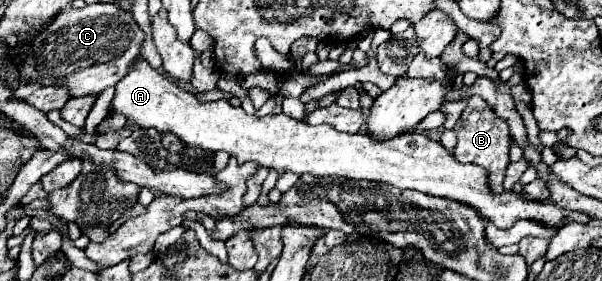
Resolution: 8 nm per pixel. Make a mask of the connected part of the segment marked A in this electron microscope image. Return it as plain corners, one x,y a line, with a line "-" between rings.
138,58
126,78
116,84
112,112
124,114
130,122
142,128
156,128
158,132
172,132
184,144
202,150
224,150
238,162
258,162
278,172
296,172
312,176
340,176
348,180
370,180
390,184
398,190
418,190
428,196
448,198
462,202
480,212
496,228
510,228
518,220
534,220
548,228
562,228
568,222
586,222
580,212
568,212
552,202
534,202
514,190
492,194
488,172
478,164
460,164
444,150
440,142
428,140
424,134
412,132
384,142
372,140
366,134
348,134
332,128
330,124
310,126
308,122
292,120
286,114
256,118
242,108
234,108
228,100
200,102
192,92
170,82
156,72
146,60

